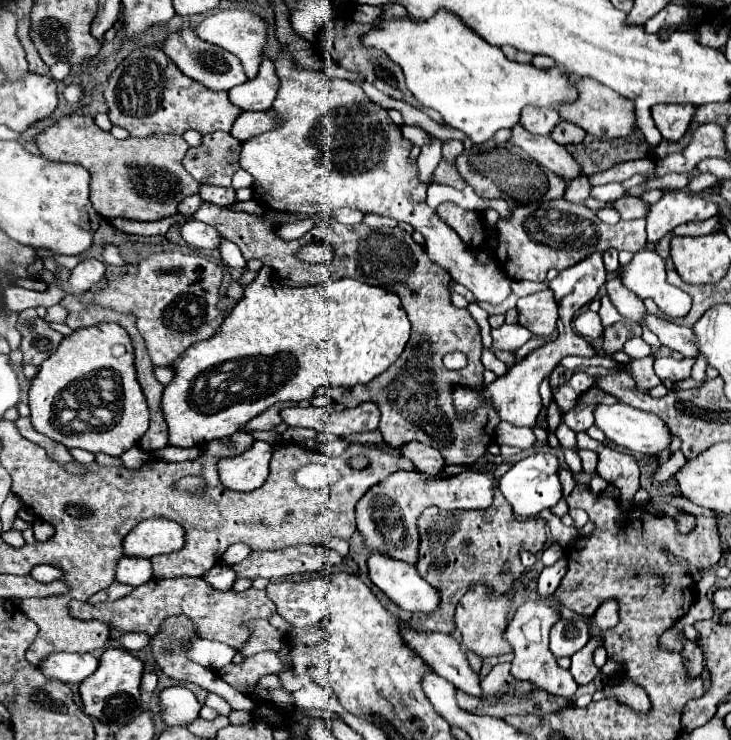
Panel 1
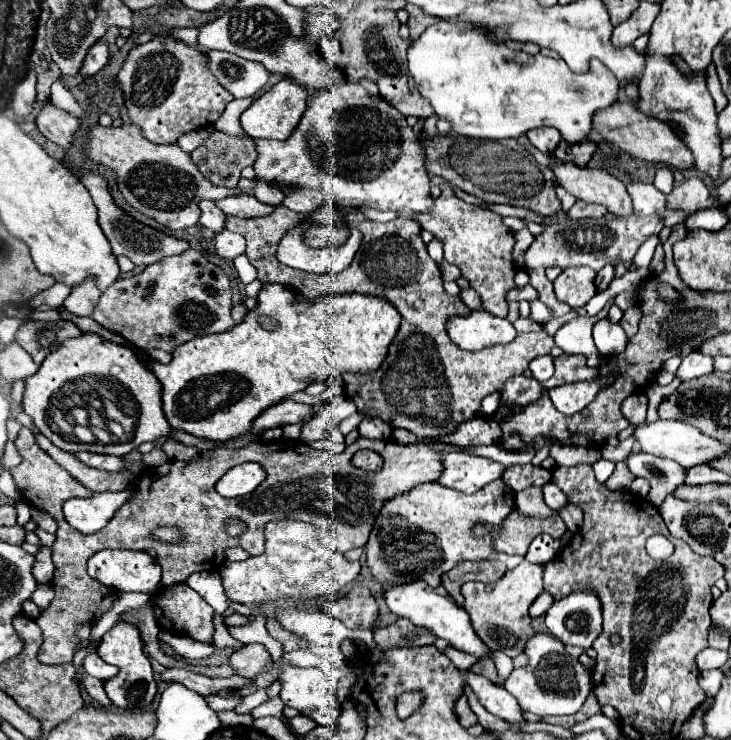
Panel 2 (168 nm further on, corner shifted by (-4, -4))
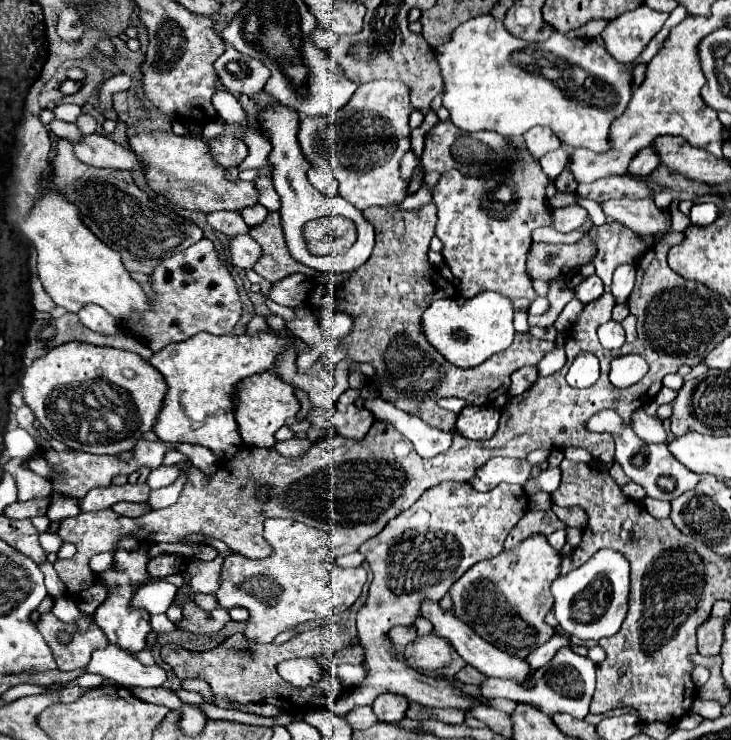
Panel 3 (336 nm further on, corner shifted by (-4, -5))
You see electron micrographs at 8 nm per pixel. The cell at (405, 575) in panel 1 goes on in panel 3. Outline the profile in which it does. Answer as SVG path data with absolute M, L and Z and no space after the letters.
M423 602L423 606L421 606L421 616L425 616L427 620L431 620L433 628L435 628L435 634L439 634L441 638L447 638L451 642L451 646L459 652L459 656L469 666L477 668L487 678L511 678L515 682L523 682L525 686L533 686L531 674L535 670L531 666L527 666L527 660L523 660L519 656L513 656L513 654L507 654L503 650L497 650L495 646L491 646L489 642L485 642L483 638L479 638L465 622L461 622L459 618L455 618L451 614L453 612L443 612L437 602Z

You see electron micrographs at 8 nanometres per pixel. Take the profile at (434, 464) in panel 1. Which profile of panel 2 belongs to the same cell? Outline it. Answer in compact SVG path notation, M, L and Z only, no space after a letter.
M441 453L443 473L437 483L463 493L475 493L489 481L501 477L505 467L487 457L477 457L471 453Z

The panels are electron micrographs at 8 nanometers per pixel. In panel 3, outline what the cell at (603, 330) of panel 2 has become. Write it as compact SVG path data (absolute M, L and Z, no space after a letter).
M605 322L599 326L599 340L607 350L617 350L625 344L625 330L619 322Z

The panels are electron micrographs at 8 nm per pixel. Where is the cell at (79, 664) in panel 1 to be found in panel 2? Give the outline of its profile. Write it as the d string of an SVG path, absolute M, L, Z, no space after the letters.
M95 651L89 653L89 657L85 657L83 669L85 669L87 675L93 675L93 677L97 677L101 681L105 681L105 679L109 679L109 677L113 677L117 673L117 669L113 665L107 665Z

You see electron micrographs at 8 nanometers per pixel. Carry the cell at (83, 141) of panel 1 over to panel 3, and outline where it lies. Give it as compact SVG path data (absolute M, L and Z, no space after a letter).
M149 132L131 136L127 142L147 162L149 190L165 196L169 204L185 210L243 210L259 202L259 190L255 182L227 180L223 166L215 166L215 158L207 154L207 142L175 136L169 132Z

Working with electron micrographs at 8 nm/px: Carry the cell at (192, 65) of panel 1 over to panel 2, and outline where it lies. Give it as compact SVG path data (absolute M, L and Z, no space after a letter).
M207 51L207 69L233 97L253 97L269 79L263 65L225 51Z

